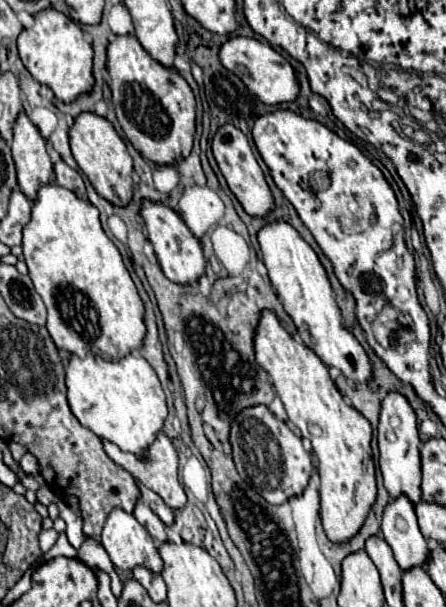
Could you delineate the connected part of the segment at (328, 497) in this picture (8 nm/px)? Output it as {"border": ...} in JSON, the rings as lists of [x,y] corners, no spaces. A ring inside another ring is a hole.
{"border":[[[272,310],[260,312],[260,324],[256,324],[256,336],[254,336],[254,352],[256,362],[268,372],[272,378],[272,384],[286,408],[288,420],[294,422],[302,436],[312,442],[314,454],[320,462],[320,518],[324,524],[324,532],[332,542],[346,542],[350,540],[362,526],[368,510],[372,508],[376,500],[376,478],[374,478],[374,462],[372,462],[372,428],[370,422],[356,412],[356,408],[348,406],[334,386],[332,378],[328,376],[326,364],[302,342],[296,342],[292,334],[280,324],[278,316]]]}

